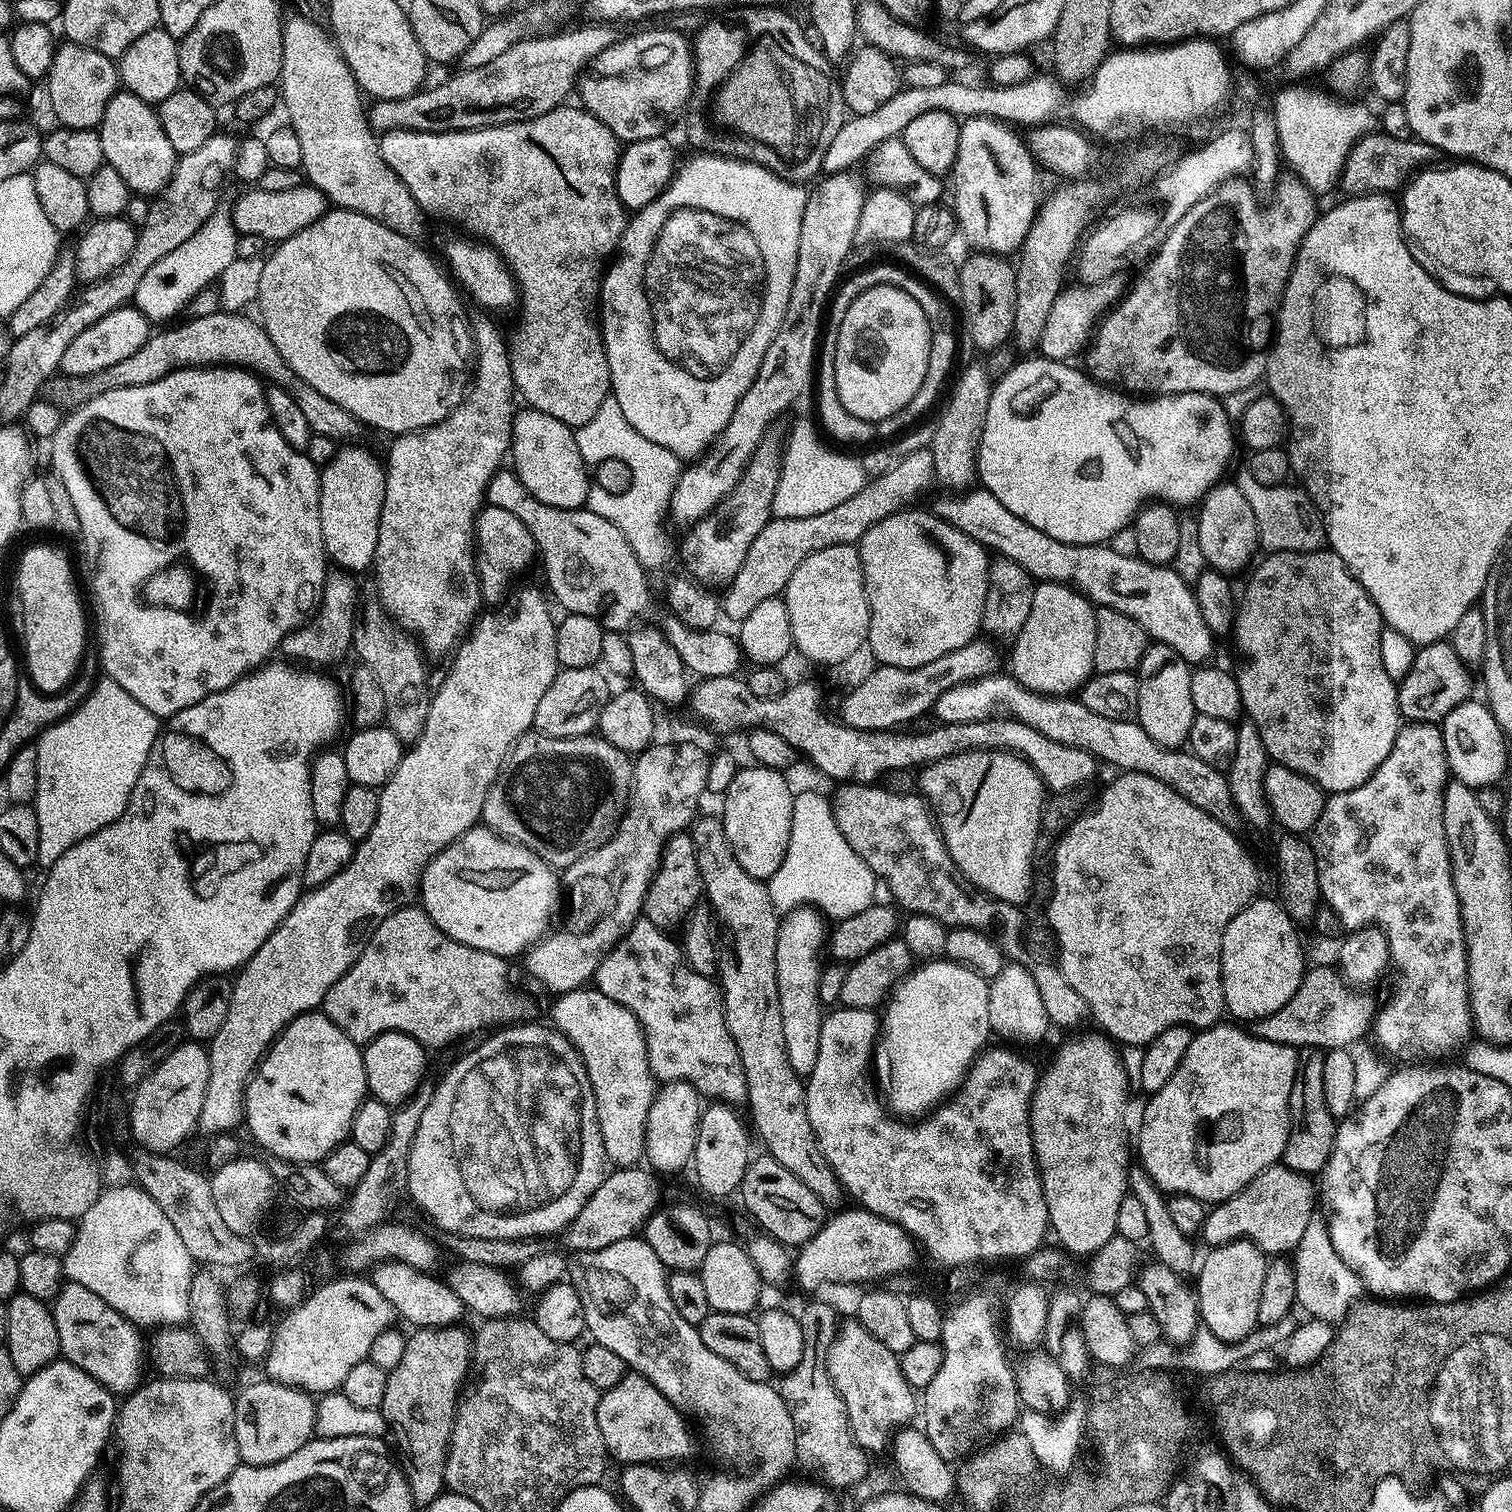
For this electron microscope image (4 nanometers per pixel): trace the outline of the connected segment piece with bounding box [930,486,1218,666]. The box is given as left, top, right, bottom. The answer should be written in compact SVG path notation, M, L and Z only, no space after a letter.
M972 486L967 490L961 491L959 494L950 495L954 496L938 497L937 500L930 505L931 511L935 513L935 515L939 516L940 519L945 520L945 522L947 522L950 526L954 526L958 530L962 530L962 534L966 534L970 538L974 538L984 548L995 553L997 557L1018 562L1018 566L1022 566L1022 570L1029 572L1033 580L1037 582L1047 582L1049 584L1067 584L1075 588L1076 591L1082 593L1084 596L1088 597L1088 599L1092 601L1093 605L1102 608L1113 608L1122 614L1126 614L1130 618L1134 618L1134 622L1138 622L1138 626L1142 626L1142 630L1148 633L1149 637L1151 637L1153 641L1170 646L1187 664L1189 664L1189 666L1200 666L1205 662L1211 661L1208 659L1212 656L1212 647L1218 643L1217 637L1210 630L1210 626L1206 626L1206 618L1202 618L1202 610L1196 601L1196 593L1193 585L1189 583L1189 581L1182 579L1182 577L1180 577L1172 567L1162 564L1151 564L1150 562L1140 559L1137 555L1127 556L1126 554L1117 554L1114 549L1108 547L1107 543L1067 544L1066 542L1058 542L1058 538L1050 538L1050 534L1042 534L1042 530L1038 530L1036 527L1030 526L1030 522L1022 522L1022 518L1018 518L1018 514L1010 514L1010 510L1006 510L1006 506L1002 506L1002 502L998 502L998 498L994 498L994 494L990 494L982 486Z

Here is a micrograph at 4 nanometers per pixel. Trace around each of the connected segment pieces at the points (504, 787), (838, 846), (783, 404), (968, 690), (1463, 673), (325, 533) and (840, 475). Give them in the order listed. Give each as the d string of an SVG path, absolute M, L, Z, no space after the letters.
M529 730L516 741L500 775L486 794L483 827L529 848L553 869L569 868L578 858L612 837L628 802L632 765L629 753L610 746L599 734L554 738Z
M822 792L796 794L792 801L792 829L786 858L772 879L767 881L768 893L777 913L789 914L811 906L829 921L839 922L850 918L850 914L859 914L873 904L877 899L876 884L878 877L870 870L870 866L866 866L866 862L862 862L862 858L858 858L850 842L846 842L836 821L836 814L832 811L832 800Z
M845 170L828 175L816 188L809 191L807 204L803 210L802 228L799 231L798 262L794 274L794 285L790 290L790 302L787 303L786 314L779 327L774 342L770 342L770 350L762 358L762 366L758 366L758 374L754 382L750 382L750 390L742 394L738 406L734 406L734 414L730 414L730 422L726 422L726 430L712 441L711 448L699 458L693 459L692 464L681 471L678 482L672 491L672 497L668 503L667 515L672 516L676 524L693 526L699 523L704 516L709 516L716 510L727 496L738 486L744 471L748 468L752 456L765 443L764 435L768 427L807 390L808 384L814 380L814 365L818 359L818 341L822 332L819 332L820 318L826 304L831 297L835 286L839 283L840 270L857 239L858 218L861 217L862 206L867 196L867 187L857 171Z
M993 674L977 680L968 680L965 684L954 686L938 698L934 716L940 724L965 724L966 722L982 722L983 720L1017 720L1038 734L1046 734L1046 738L1054 738L1054 742L1062 742L1066 746L1074 746L1078 750L1086 750L1099 761L1113 764L1121 773L1137 772L1150 774L1150 778L1158 778L1166 782L1182 798L1194 802L1206 814L1227 821L1228 811L1233 811L1231 792L1228 789L1227 775L1221 769L1202 762L1191 750L1180 748L1163 748L1136 720L1119 720L1118 718L1102 718L1102 714L1094 714L1094 710L1086 710L1086 706L1078 698L1068 696L1046 696L1019 684L1011 674Z
M1437 642L1423 645L1414 658L1414 666L1410 666L1410 674L1399 681L1396 693L1400 715L1405 721L1418 724L1435 724L1443 722L1446 714L1454 710L1466 699L1473 695L1472 676L1469 665L1458 658L1451 643Z
M344 446L320 474L322 542L328 559L337 569L357 574L373 567L378 550L382 502L386 498L386 470L366 452Z
M808 420L798 421L788 436L788 445L782 448L780 477L772 502L773 517L778 519L807 518L814 514L823 514L853 498L854 494L863 490L866 483L861 461L856 456L847 456L844 453L847 451L837 450L835 447L827 448L820 441L821 433L817 425L813 421L812 424Z

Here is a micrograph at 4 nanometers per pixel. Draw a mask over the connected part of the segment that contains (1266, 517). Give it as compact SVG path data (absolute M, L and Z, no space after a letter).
M1247 466L1240 468L1240 473L1234 476L1234 482L1238 490L1242 490L1250 510L1254 510L1258 544L1265 553L1319 552L1325 547L1324 517L1303 488L1291 488L1288 482L1278 486L1262 486L1262 482L1254 479L1254 474L1250 474Z

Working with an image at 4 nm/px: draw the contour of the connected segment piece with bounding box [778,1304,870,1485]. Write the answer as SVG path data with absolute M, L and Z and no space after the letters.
M808 1304L804 1313L799 1313L798 1319L804 1335L802 1362L798 1362L798 1366L794 1366L794 1370L790 1370L781 1379L784 1381L779 1381L780 1396L786 1402L796 1423L799 1451L803 1455L805 1452L810 1459L817 1460L824 1467L823 1479L829 1485L852 1484L867 1474L870 1456L852 1436L846 1406L838 1390L834 1390L830 1374L826 1370L826 1340L820 1337L820 1331L830 1327L832 1323L837 1323L836 1312L828 1304Z

